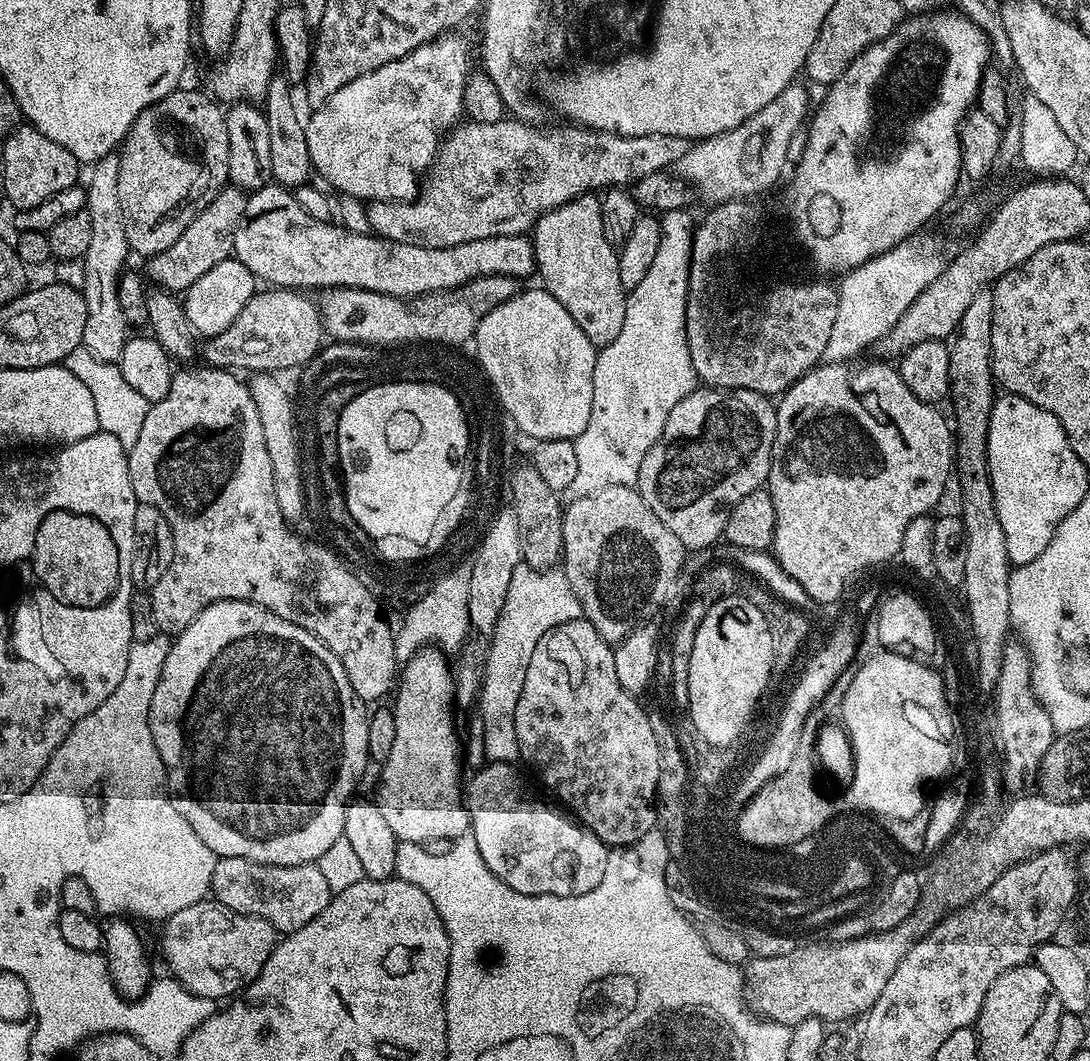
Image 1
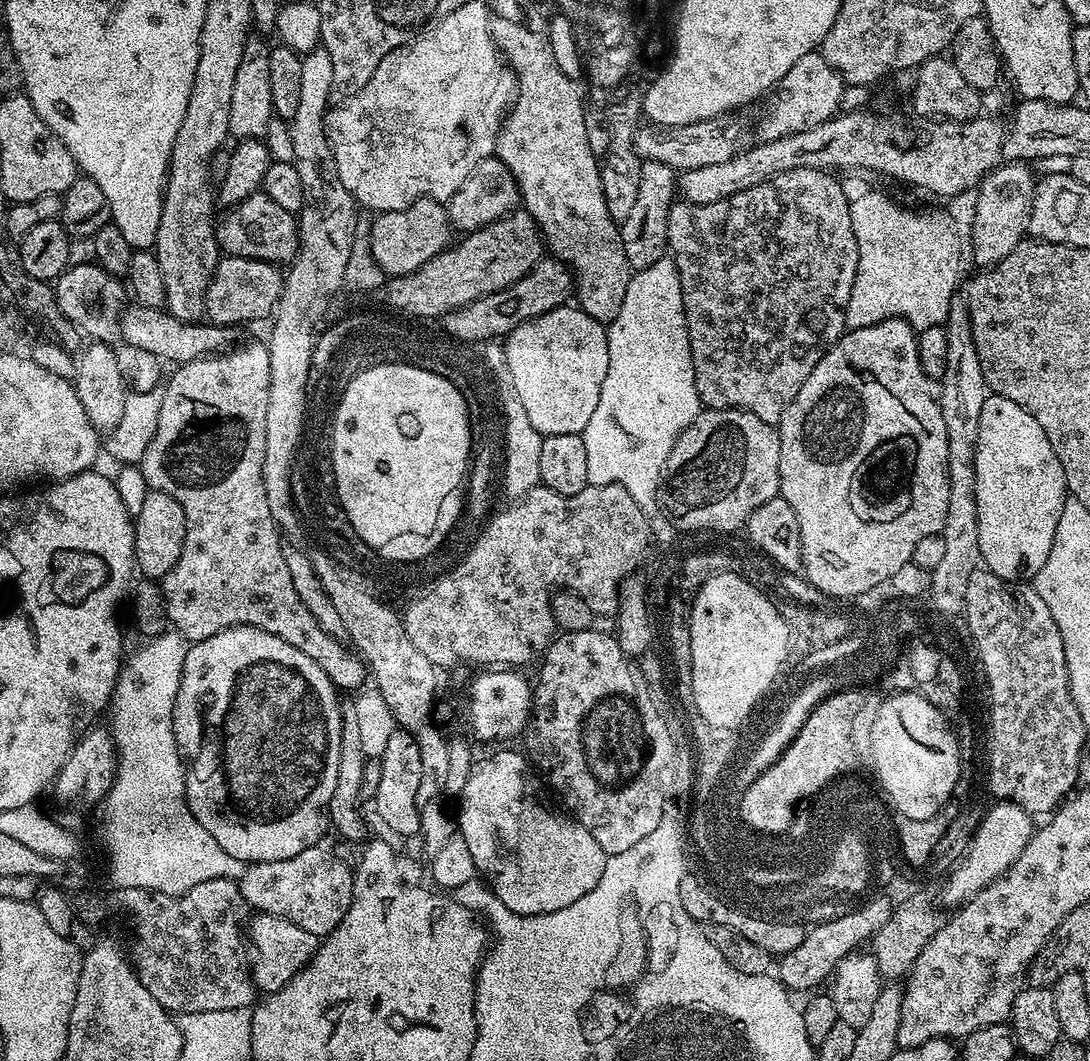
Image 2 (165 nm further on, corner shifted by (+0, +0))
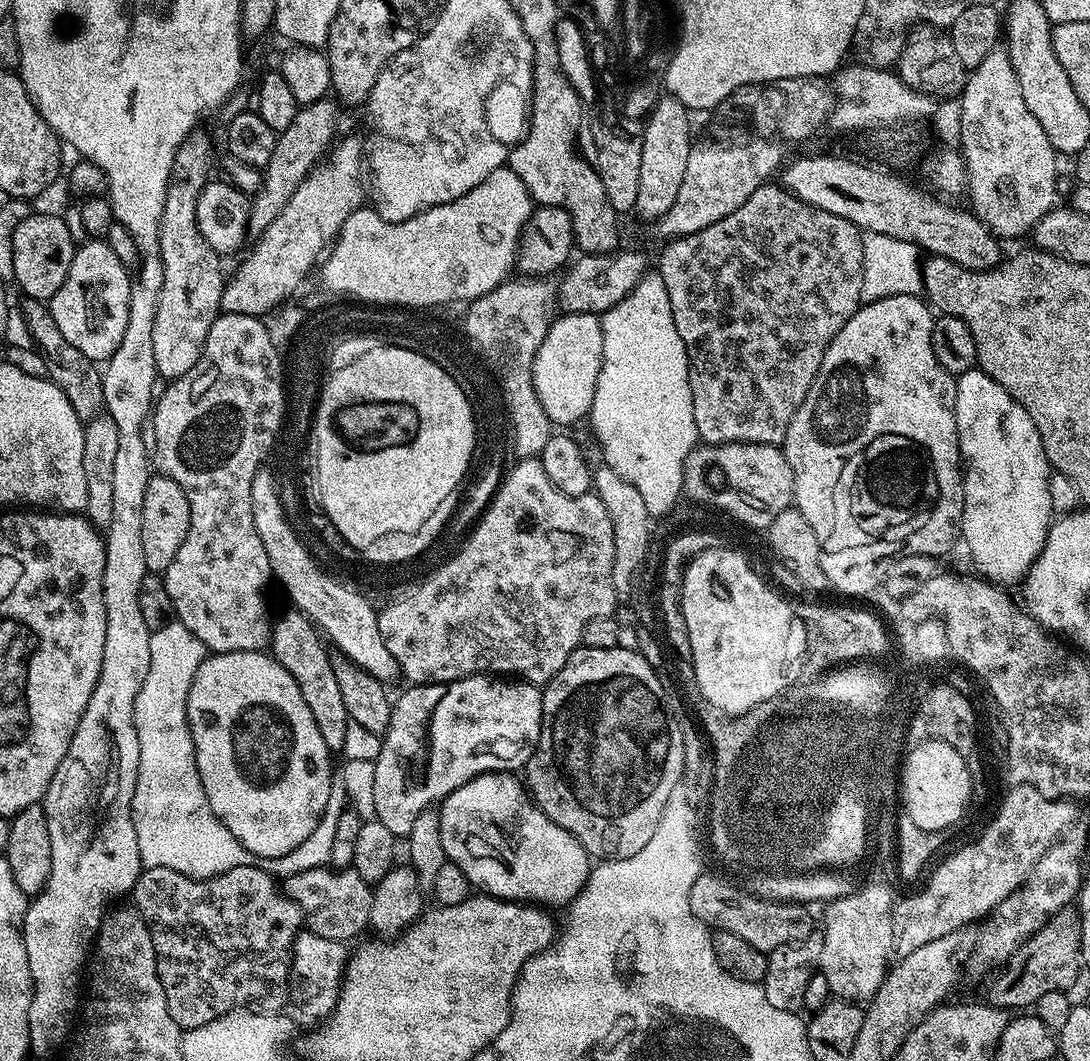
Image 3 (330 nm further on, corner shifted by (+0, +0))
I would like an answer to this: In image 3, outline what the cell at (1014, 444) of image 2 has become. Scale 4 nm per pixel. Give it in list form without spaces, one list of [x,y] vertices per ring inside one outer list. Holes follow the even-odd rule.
[[[980,367],[971,368],[968,372],[963,372],[956,382],[956,429],[958,430],[958,446],[960,447],[960,459],[962,461],[962,475],[964,477],[964,509],[960,519],[960,536],[962,544],[968,547],[968,552],[972,555],[972,560],[976,563],[976,568],[983,579],[997,585],[1008,586],[1006,584],[1021,581],[1028,575],[1030,566],[1038,558],[1042,546],[1048,537],[1048,530],[1054,520],[1052,511],[1052,499],[1050,498],[1050,465],[1046,458],[1046,450],[1042,450],[1042,438],[1038,438],[1038,426],[1034,426],[1034,421],[1030,419],[1030,414],[1022,410],[998,382],[994,382],[984,373]]]

